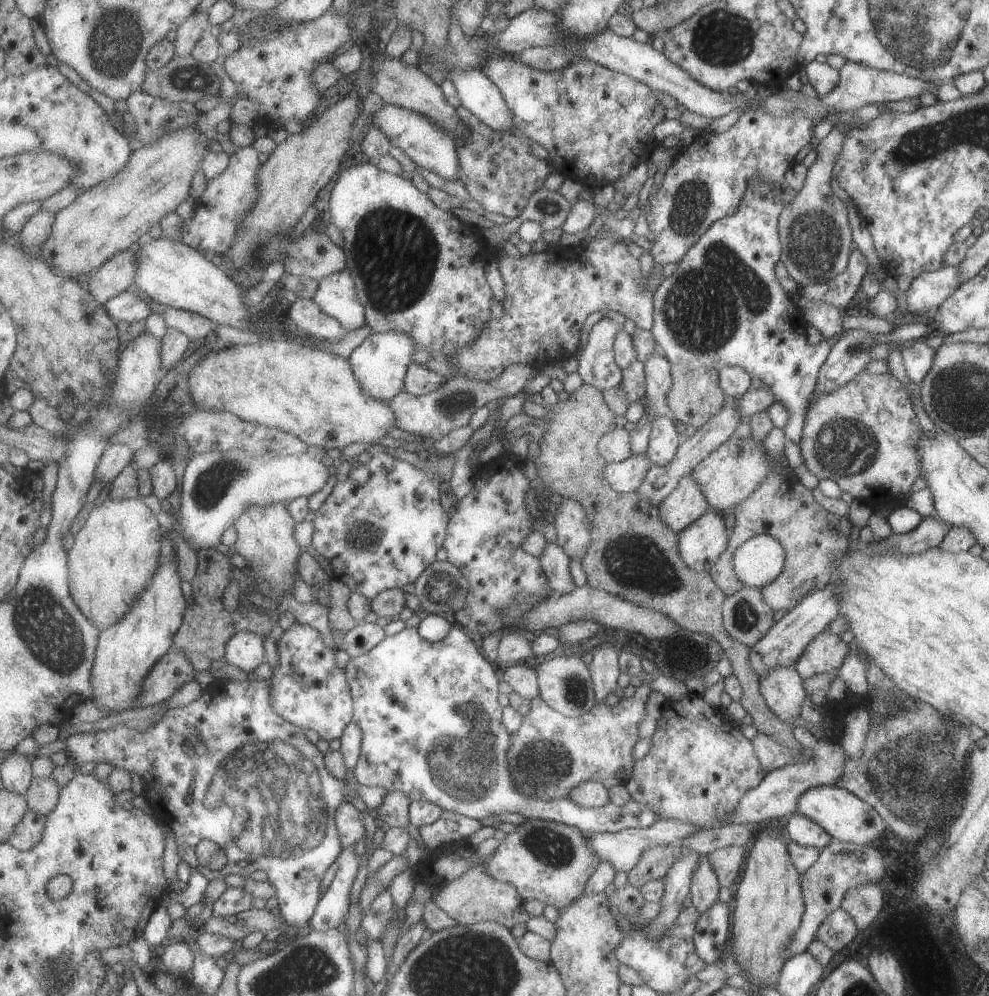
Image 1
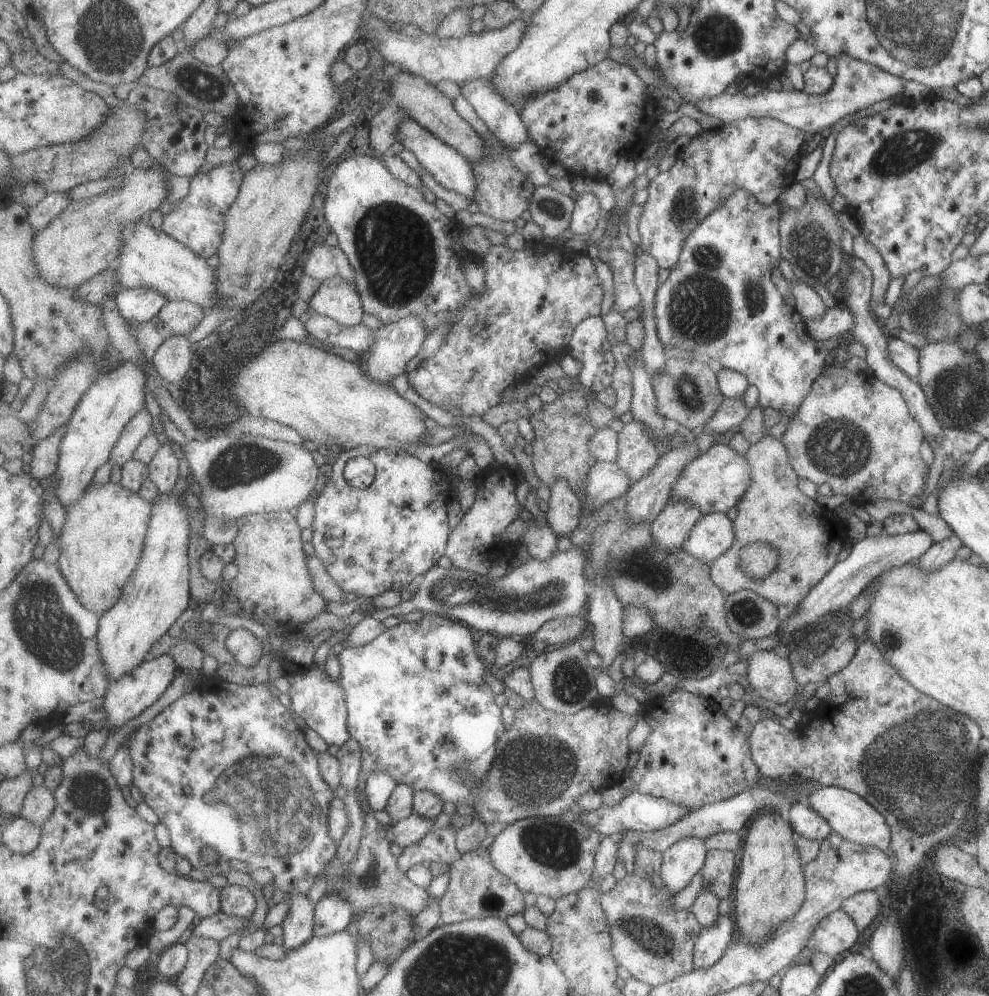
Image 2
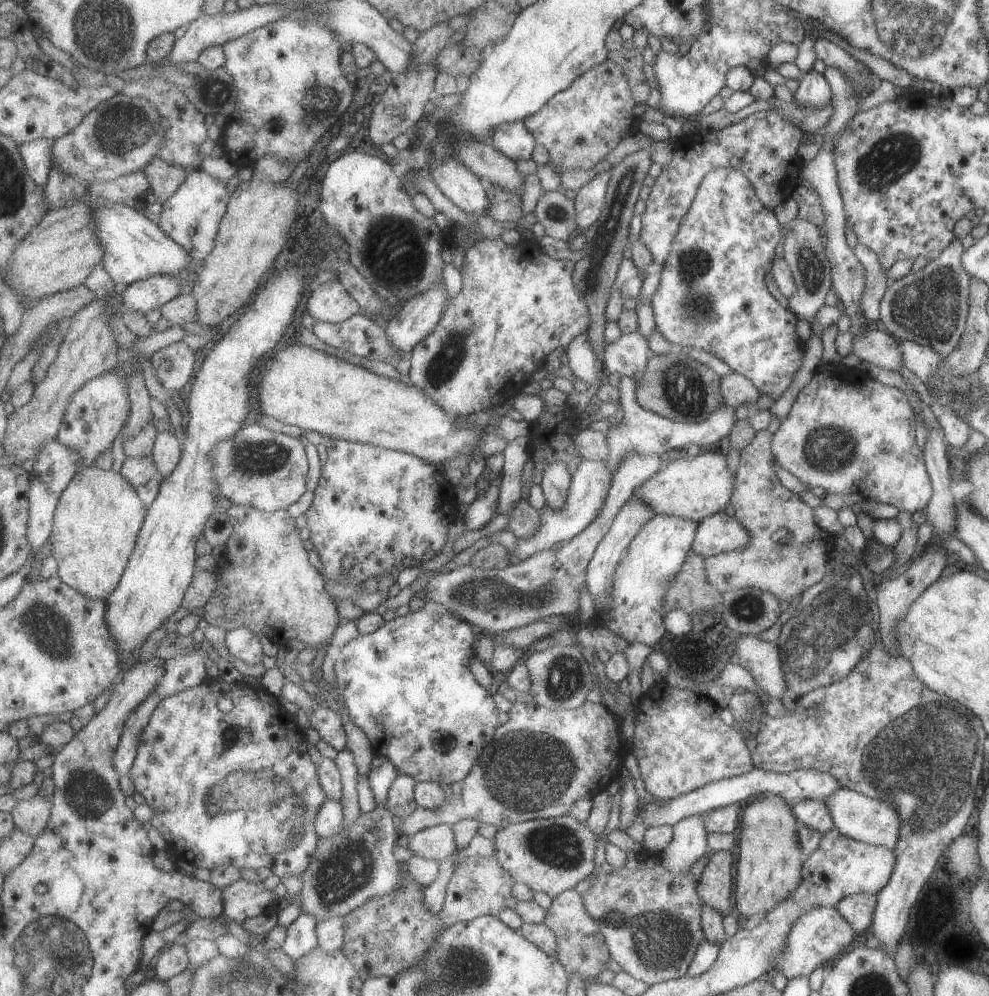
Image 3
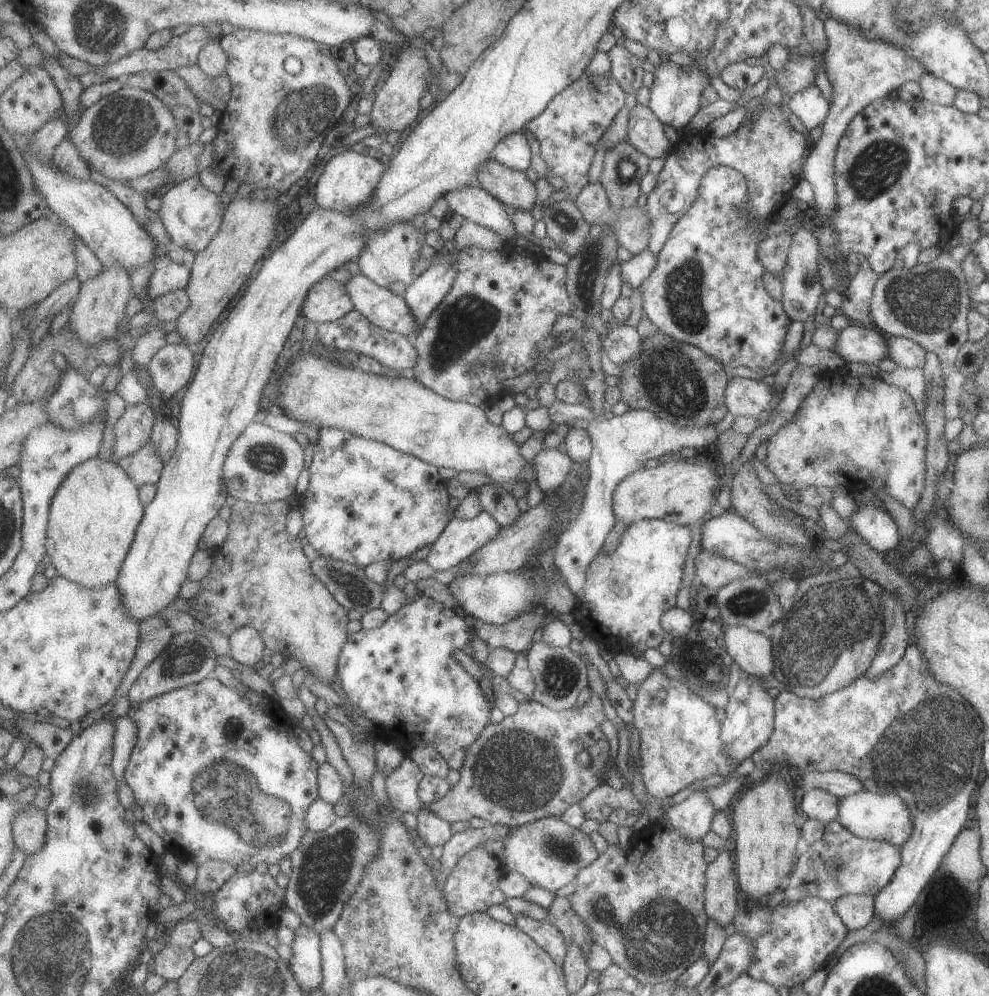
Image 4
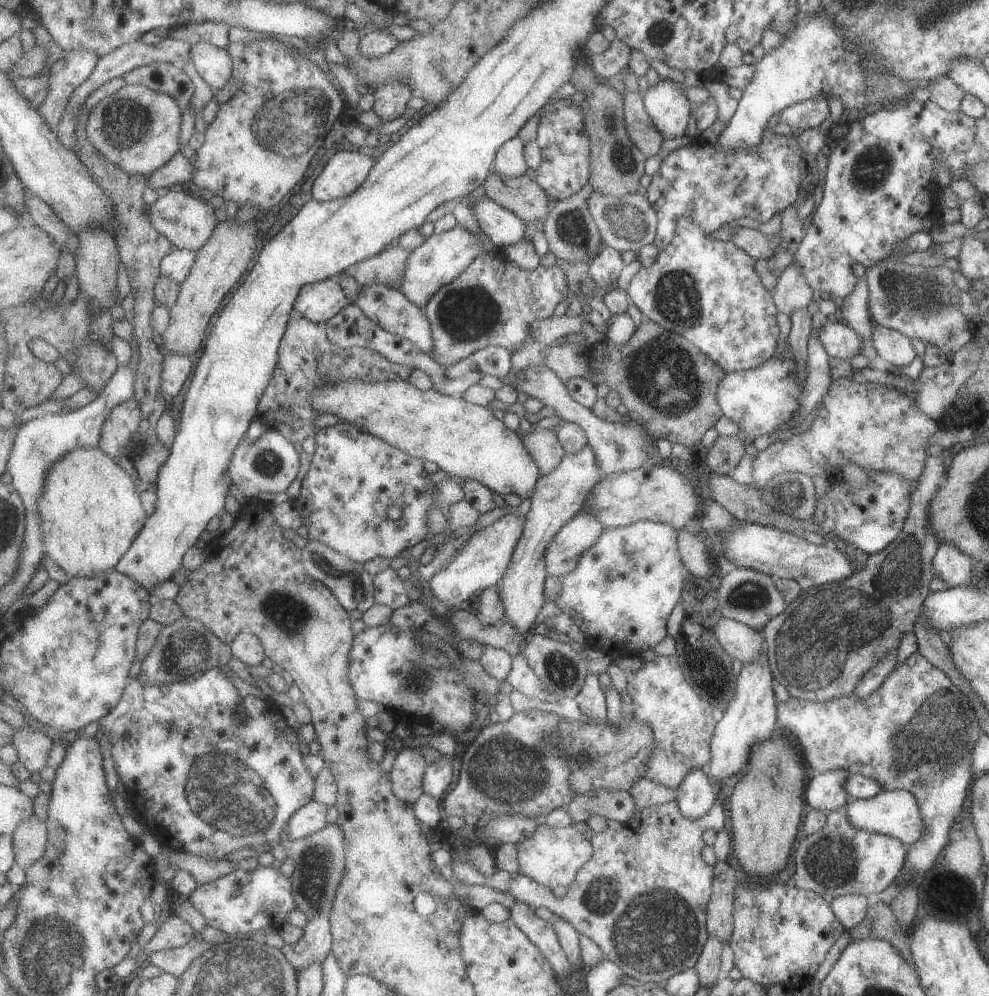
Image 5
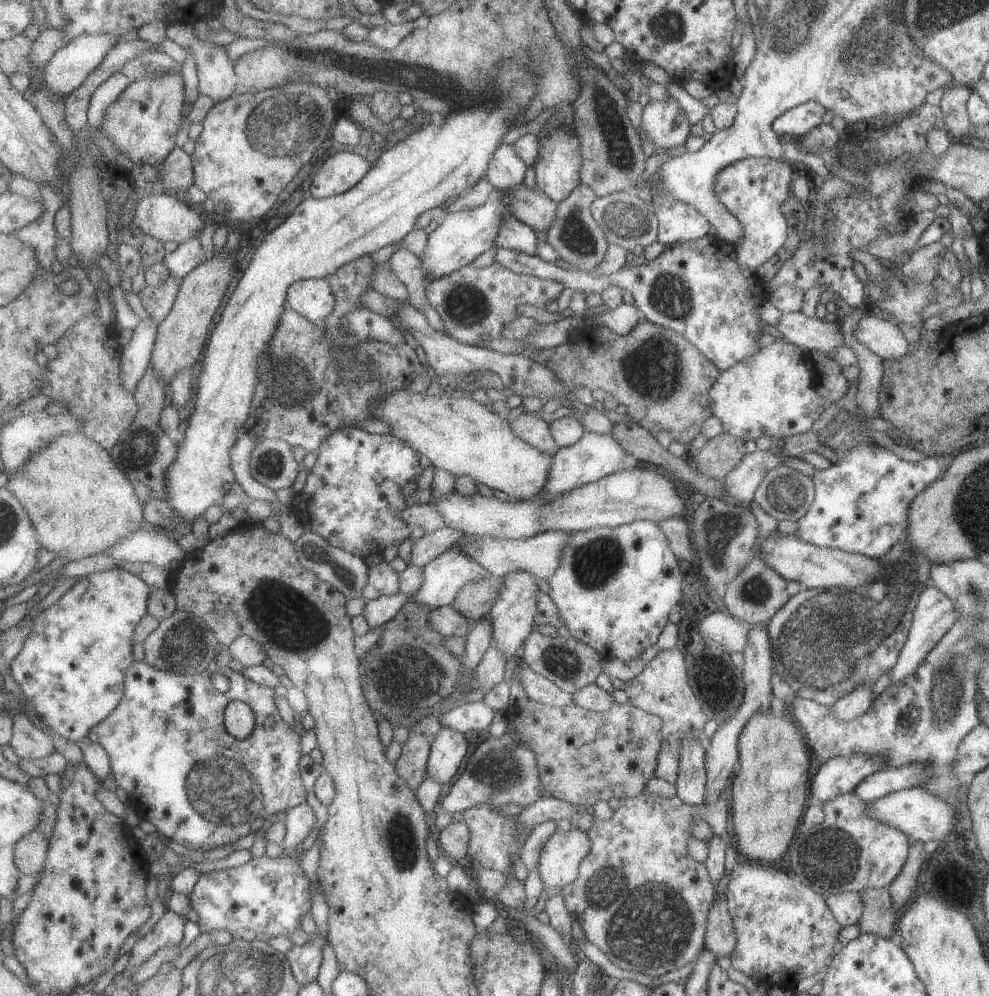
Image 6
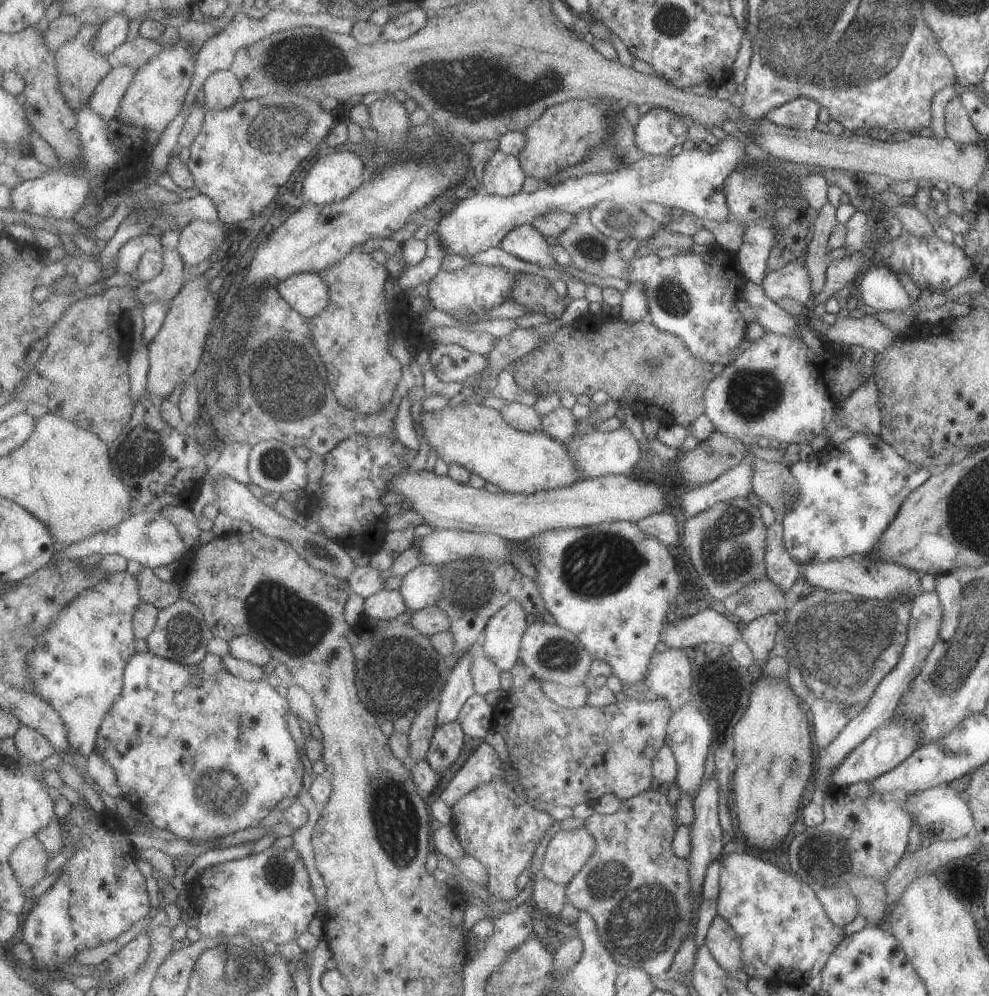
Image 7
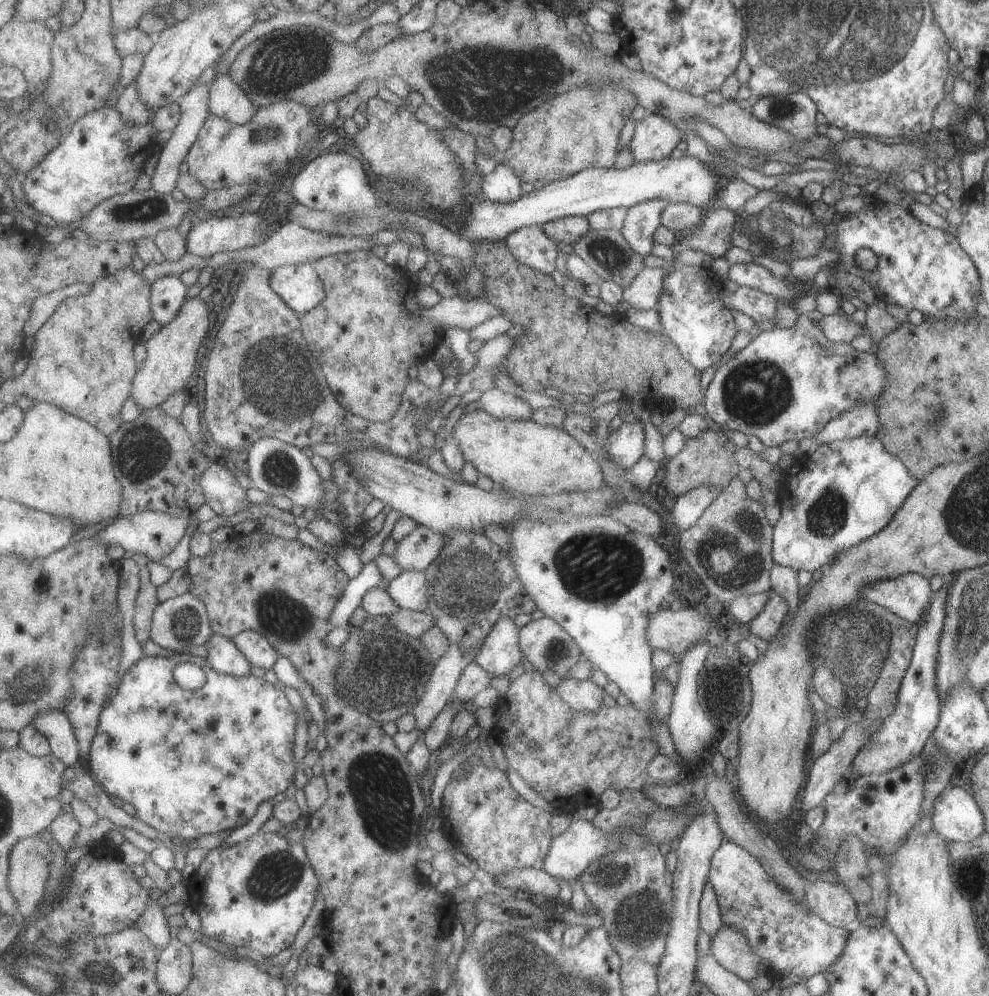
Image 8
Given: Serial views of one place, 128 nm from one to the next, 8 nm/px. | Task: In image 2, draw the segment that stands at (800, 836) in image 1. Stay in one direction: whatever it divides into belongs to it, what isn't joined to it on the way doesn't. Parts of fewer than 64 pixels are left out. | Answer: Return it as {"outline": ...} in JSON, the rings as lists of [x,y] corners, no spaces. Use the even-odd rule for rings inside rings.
{"outline":[[[804,801],[790,806],[788,822],[795,834],[802,834],[820,843],[833,832],[831,825],[821,818],[820,814],[816,814],[812,808],[808,808]]]}

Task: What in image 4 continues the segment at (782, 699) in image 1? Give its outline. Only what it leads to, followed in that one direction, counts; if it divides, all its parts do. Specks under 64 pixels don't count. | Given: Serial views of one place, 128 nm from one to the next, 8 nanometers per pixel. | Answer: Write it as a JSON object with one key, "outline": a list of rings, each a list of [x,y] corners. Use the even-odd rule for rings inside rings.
{"outline":[[[723,626],[720,629],[728,654],[743,674],[768,678],[774,671],[772,642],[764,634],[744,626]]]}

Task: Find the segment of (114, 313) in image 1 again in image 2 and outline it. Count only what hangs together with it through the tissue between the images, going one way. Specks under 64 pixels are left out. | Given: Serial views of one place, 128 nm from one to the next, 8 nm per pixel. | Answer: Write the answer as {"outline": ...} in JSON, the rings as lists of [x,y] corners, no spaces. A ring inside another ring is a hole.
{"outline":[[[148,286],[122,288],[118,293],[118,306],[122,308],[122,316],[128,318],[128,321],[149,322],[155,316],[160,317],[168,301],[170,298],[162,294],[162,290]]]}

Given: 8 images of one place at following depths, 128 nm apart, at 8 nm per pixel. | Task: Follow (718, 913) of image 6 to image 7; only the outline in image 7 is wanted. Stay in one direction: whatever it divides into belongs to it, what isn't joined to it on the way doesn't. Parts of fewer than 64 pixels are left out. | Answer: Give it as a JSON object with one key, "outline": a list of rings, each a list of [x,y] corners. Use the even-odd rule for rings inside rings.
{"outline":[[[716,915],[708,929],[705,945],[715,961],[729,973],[743,968],[741,959],[741,938],[730,923]]]}

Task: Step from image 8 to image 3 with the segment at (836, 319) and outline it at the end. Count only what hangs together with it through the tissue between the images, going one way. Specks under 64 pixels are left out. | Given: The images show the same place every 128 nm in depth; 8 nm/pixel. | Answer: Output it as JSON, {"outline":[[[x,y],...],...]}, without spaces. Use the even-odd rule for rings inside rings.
{"outline":[[[899,340],[900,354],[904,366],[928,387],[928,378],[940,371],[940,362],[945,360],[934,348],[922,346],[913,341]]]}

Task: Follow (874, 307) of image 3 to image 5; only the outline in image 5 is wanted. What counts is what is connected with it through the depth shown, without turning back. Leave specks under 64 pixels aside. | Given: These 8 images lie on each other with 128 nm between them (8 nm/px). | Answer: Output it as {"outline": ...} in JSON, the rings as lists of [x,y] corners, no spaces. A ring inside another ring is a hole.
{"outline":[[[866,276],[857,280],[856,288],[844,298],[840,309],[844,322],[854,330],[855,334],[858,334],[858,338],[862,338],[860,354],[873,364],[879,355],[872,344],[874,321],[869,312],[869,286]]]}

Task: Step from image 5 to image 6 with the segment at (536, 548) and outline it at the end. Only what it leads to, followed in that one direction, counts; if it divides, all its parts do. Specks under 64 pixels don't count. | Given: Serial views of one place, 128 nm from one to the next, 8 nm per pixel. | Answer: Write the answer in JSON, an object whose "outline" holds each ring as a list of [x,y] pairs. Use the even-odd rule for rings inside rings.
{"outline":[[[586,433],[586,436],[574,446],[564,447],[553,458],[552,478],[547,482],[542,494],[552,499],[571,493],[575,488],[596,482],[606,475],[624,469],[626,450],[611,433]],[[514,571],[504,578],[505,586],[492,609],[491,618],[495,626],[496,647],[500,647],[511,660],[522,655],[526,641],[536,630],[537,616],[539,615],[539,594],[542,593],[542,588],[538,584],[538,577],[528,571]]]}

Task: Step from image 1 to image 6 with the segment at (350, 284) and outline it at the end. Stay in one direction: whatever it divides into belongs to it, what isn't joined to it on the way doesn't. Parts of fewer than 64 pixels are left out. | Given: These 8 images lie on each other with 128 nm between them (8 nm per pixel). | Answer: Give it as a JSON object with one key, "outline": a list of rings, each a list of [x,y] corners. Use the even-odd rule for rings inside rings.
{"outline":[[[306,279],[294,283],[288,304],[315,323],[323,324],[337,309],[337,294],[330,279]]]}

